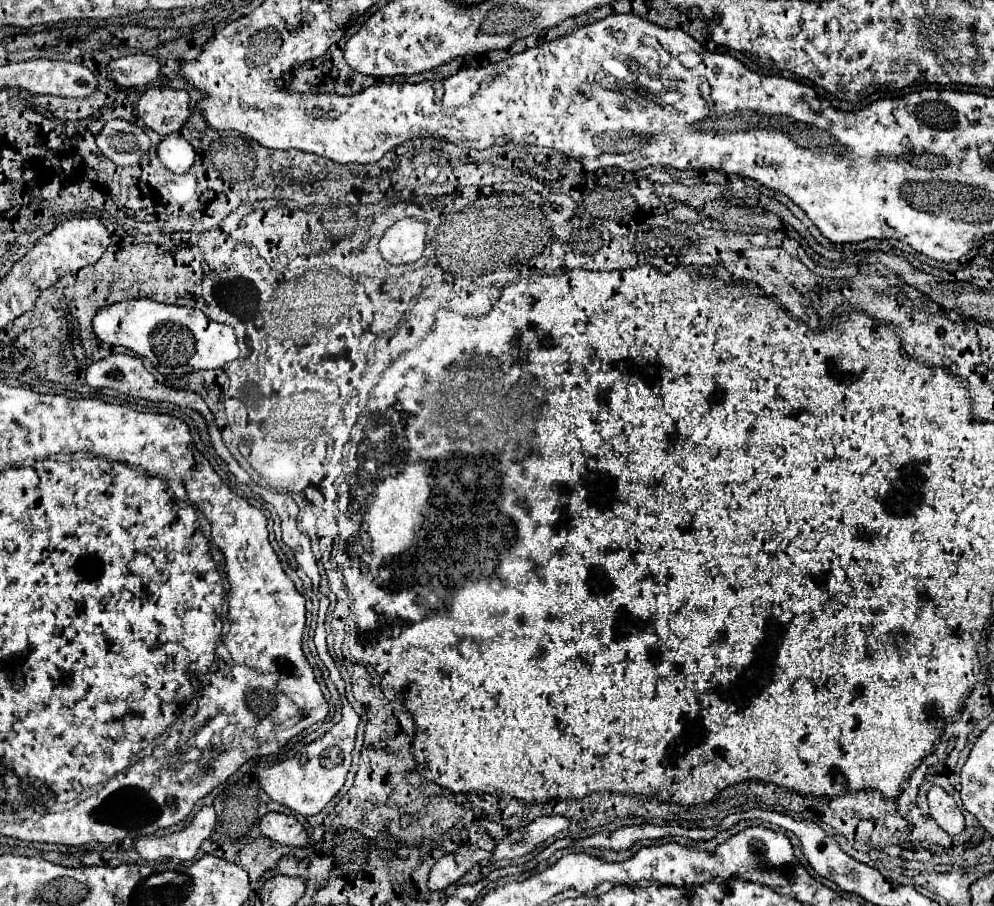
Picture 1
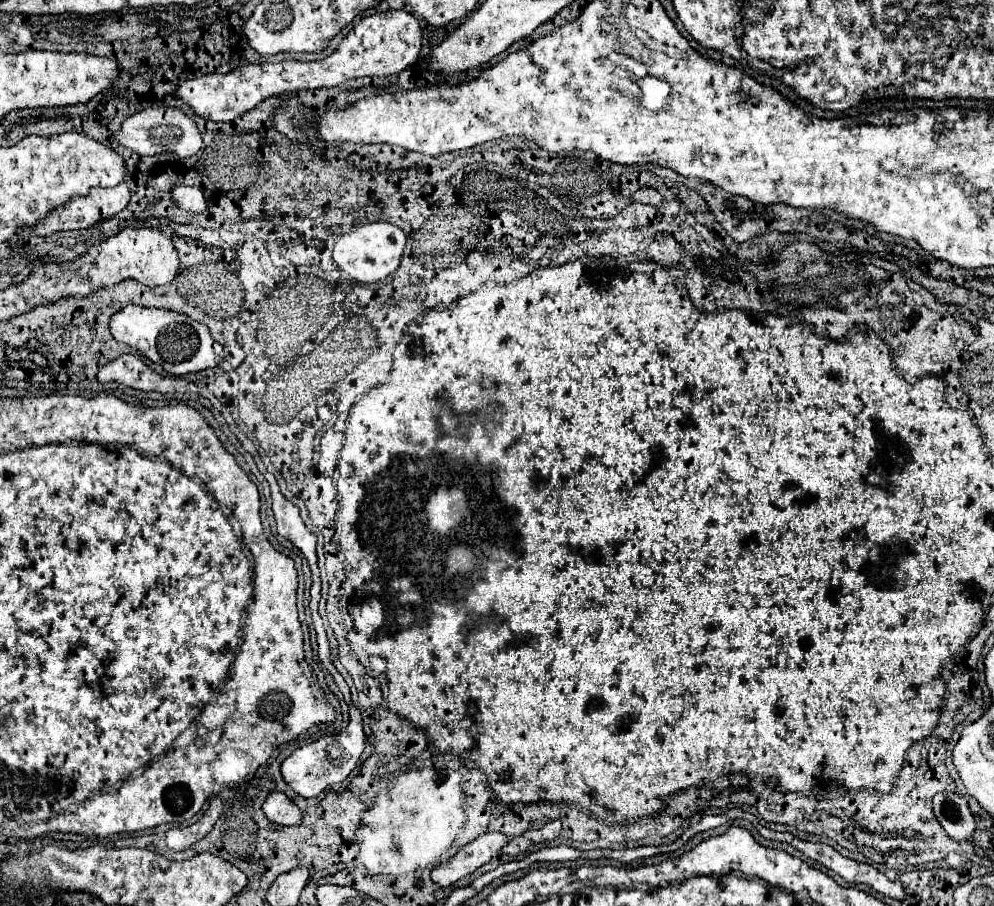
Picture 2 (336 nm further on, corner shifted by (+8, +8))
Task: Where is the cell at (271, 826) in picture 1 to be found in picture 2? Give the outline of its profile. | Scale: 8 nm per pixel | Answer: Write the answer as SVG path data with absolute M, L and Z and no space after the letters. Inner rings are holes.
M279 791L269 793L269 797L263 803L263 813L275 825L299 825L301 823L301 811L297 809L297 805Z

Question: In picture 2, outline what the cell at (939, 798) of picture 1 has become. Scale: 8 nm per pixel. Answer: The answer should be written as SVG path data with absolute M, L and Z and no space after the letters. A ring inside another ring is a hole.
M937 793L933 811L945 833L955 841L967 841L975 831L975 821L967 801L959 793Z

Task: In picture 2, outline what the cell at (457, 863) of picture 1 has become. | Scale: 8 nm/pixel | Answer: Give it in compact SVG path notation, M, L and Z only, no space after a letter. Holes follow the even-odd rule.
M483 833L483 835L479 835L475 841L461 847L447 863L437 865L431 871L433 883L437 883L441 887L457 883L465 875L471 875L475 869L479 869L481 865L485 865L487 861L497 857L501 847L507 841L509 839L503 833Z

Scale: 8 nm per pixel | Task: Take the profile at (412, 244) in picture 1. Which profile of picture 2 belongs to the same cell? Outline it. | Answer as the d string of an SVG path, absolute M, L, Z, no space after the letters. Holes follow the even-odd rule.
M377 221L377 223L361 225L347 235L341 235L335 243L333 259L353 281L375 283L391 275L401 265L403 247L405 247L405 233L391 223Z

